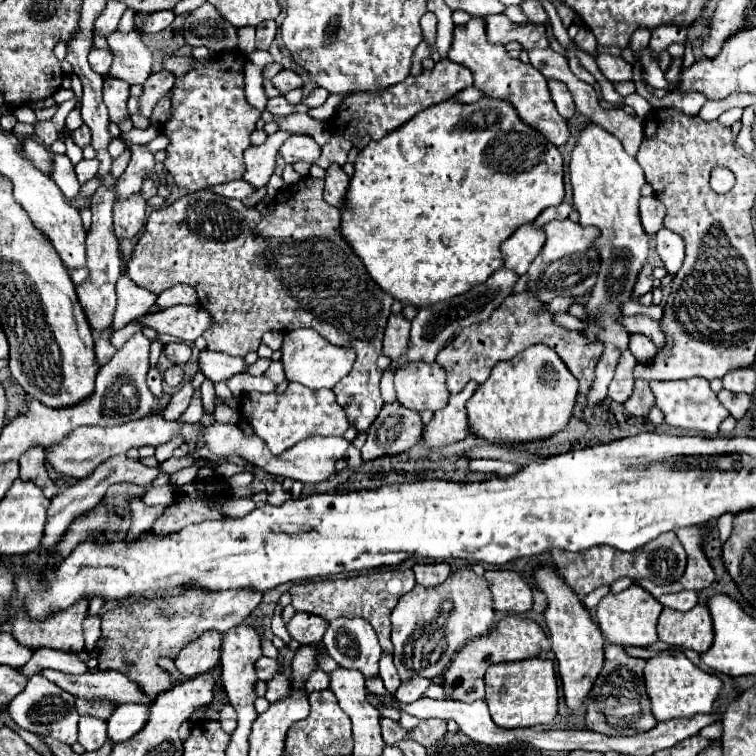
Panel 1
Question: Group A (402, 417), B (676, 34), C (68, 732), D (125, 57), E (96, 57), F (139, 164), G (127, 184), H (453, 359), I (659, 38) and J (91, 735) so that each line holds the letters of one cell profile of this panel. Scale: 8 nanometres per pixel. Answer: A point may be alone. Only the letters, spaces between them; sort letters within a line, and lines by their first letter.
A
B I
C
D
E
F G
H
J

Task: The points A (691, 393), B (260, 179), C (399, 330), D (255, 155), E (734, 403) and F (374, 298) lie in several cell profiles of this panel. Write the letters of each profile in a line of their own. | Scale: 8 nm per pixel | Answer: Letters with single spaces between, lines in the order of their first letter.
A
B D
C
E
F

